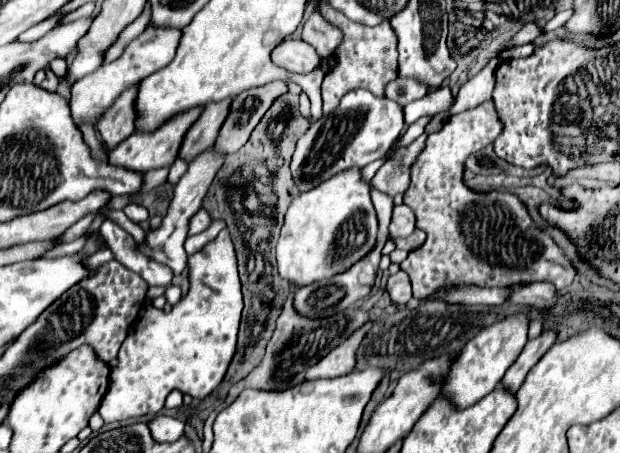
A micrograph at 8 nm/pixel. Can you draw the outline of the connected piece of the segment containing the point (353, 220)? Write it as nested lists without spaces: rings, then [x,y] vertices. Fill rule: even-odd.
[[[352,167],[336,173],[318,187],[300,193],[290,203],[276,245],[278,271],[298,287],[344,273],[372,251],[376,243],[376,229],[378,221],[370,201],[370,183],[362,179],[362,169]]]

